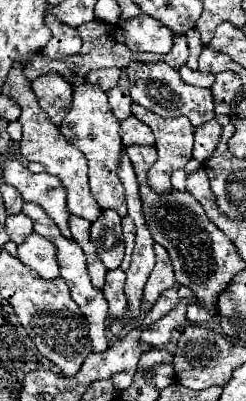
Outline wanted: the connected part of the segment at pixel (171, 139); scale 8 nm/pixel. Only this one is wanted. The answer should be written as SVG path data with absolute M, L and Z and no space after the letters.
M131 105L131 111L133 115L143 121L145 125L151 127L151 131L155 133L155 149L157 149L157 155L159 159L155 161L155 165L149 169L147 173L147 183L157 191L157 193L165 193L171 189L171 173L175 169L183 169L185 163L191 159L191 149L193 149L193 127L189 123L187 117L173 117L173 119L165 119L165 117L159 117L157 113L151 113L147 109L143 109L141 105Z

